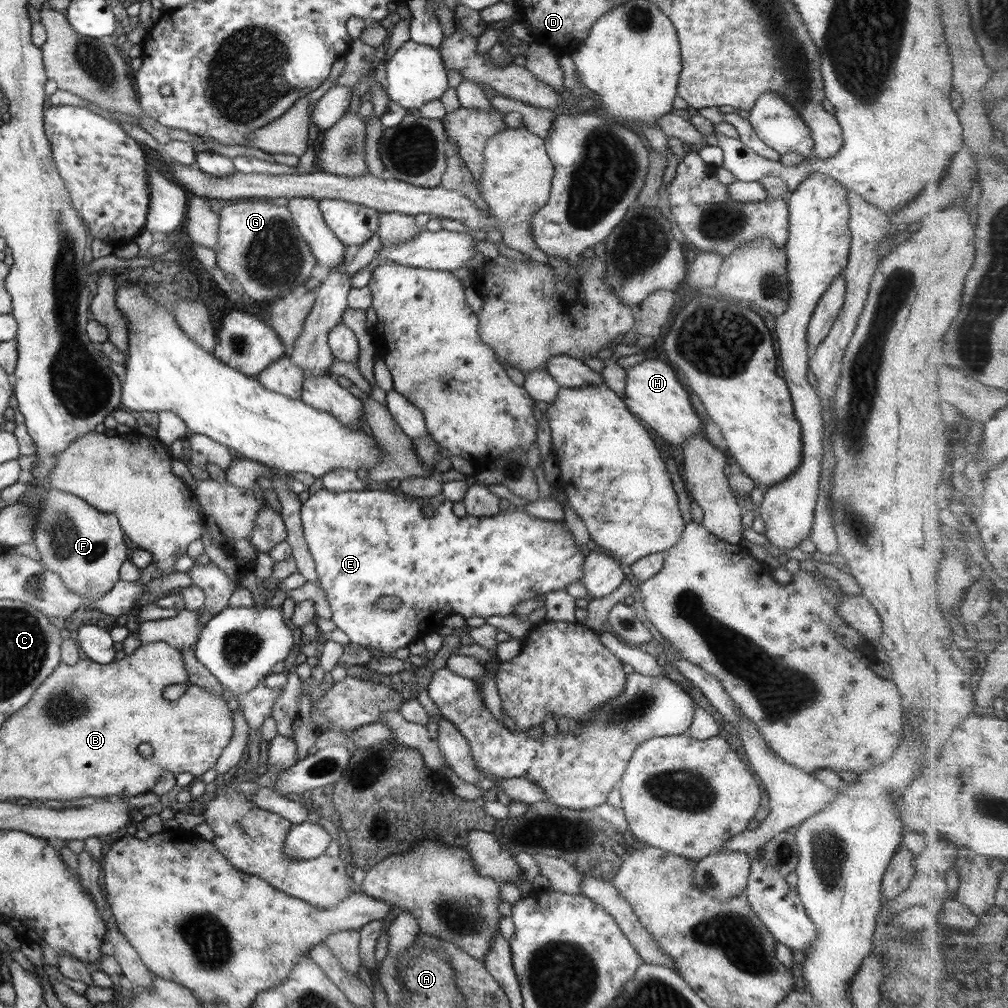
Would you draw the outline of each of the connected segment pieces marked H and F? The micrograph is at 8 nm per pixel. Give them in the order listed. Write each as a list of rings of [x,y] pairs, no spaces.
[[[645,358],[639,364],[635,363],[623,371],[625,372],[623,403],[644,426],[655,430],[660,438],[671,444],[681,444],[693,434],[702,435],[704,423],[697,417],[689,403],[689,391],[677,371],[667,362]]]
[[[49,488],[40,502],[40,512],[31,541],[38,553],[38,562],[43,568],[53,574],[57,574],[65,588],[69,588],[74,594],[87,596],[87,598],[101,598],[117,582],[119,568],[127,561],[126,548],[123,543],[125,534],[121,531],[117,518],[107,512],[98,512],[89,506],[81,498],[65,492]]]

